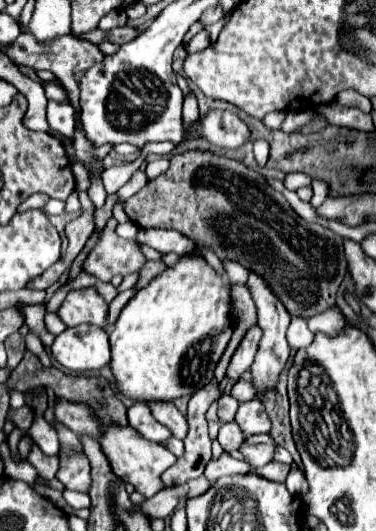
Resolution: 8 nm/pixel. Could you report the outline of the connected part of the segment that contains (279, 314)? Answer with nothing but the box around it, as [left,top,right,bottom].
[247,272,291,394]

